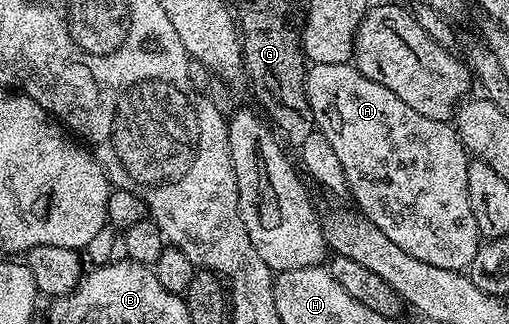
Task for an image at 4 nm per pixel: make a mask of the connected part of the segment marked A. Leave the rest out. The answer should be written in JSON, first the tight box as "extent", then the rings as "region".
{"extent":[305,62,479,272],"region":[[[352,62],[312,64],[305,72],[305,100],[311,105],[316,130],[327,137],[327,145],[335,149],[339,165],[343,165],[345,186],[348,194],[353,194],[357,201],[356,210],[383,229],[403,253],[411,253],[411,257],[427,261],[427,265],[439,265],[439,269],[464,272],[477,252],[479,232],[467,189],[471,156],[457,136],[456,126],[449,121],[435,121],[423,117],[423,113],[415,113],[415,109],[399,101],[391,89],[363,77]]]}

